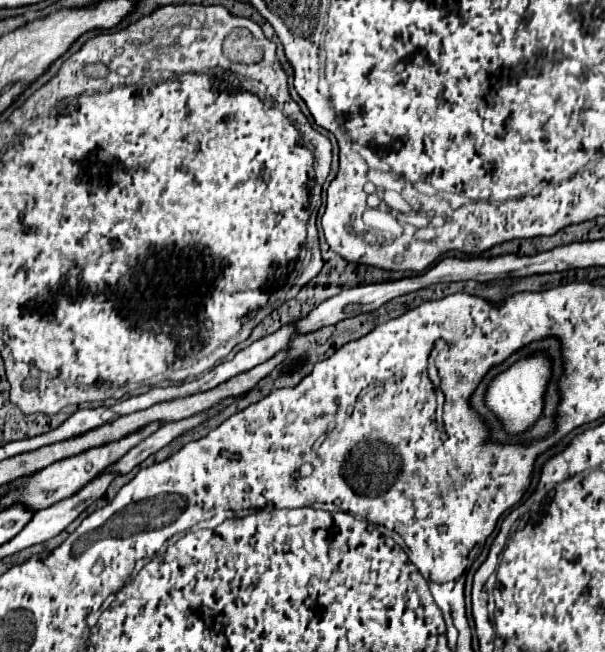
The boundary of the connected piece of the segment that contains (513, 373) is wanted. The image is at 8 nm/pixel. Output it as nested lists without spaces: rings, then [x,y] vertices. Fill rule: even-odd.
[[[534,354],[530,358],[524,358],[492,380],[486,392],[486,404],[502,420],[508,432],[520,434],[528,430],[542,414],[542,406],[544,406],[542,396],[544,396],[548,378],[550,378],[550,358],[546,354]]]

